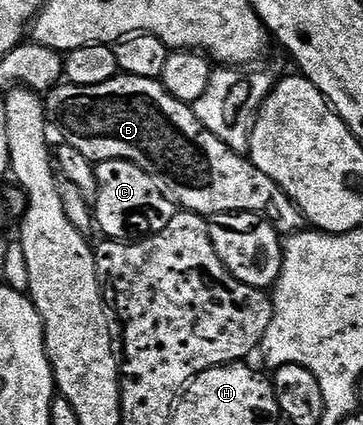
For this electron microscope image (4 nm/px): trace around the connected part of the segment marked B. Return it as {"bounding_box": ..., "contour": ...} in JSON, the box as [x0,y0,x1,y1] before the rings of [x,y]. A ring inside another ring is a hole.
{"bounding_box":[43,75,305,235],"contour":[[[118,75],[95,87],[78,87],[61,83],[43,98],[48,124],[61,133],[63,144],[82,151],[93,163],[101,161],[129,161],[160,184],[165,195],[181,210],[199,213],[207,219],[219,213],[256,213],[265,217],[276,232],[291,235],[305,228],[304,216],[299,207],[270,179],[254,167],[245,154],[235,153],[222,139],[215,137],[196,117],[195,108],[189,102],[174,99],[161,81],[155,77],[129,77]]]}

